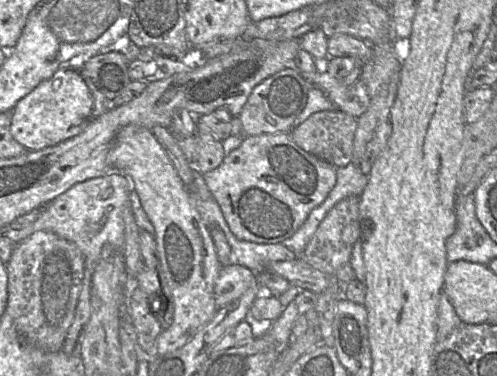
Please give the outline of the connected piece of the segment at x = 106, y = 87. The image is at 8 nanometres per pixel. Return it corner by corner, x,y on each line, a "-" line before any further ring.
108,51
88,59
82,69
73,69
78,70
83,78
90,77
96,88
112,100
131,82
128,76
129,61
127,55
121,52

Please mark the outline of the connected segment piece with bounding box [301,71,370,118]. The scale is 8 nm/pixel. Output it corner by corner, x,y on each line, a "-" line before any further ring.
326,71
301,75
312,87
321,89
337,110
358,118
369,106
370,97
359,79
351,85
344,85

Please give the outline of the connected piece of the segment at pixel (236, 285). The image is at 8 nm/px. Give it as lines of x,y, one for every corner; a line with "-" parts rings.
222,266
214,285
214,300
218,309
239,298
257,281
257,274
240,266

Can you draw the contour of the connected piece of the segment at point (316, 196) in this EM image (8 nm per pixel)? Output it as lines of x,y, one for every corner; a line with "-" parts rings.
289,133
260,134
244,136
239,147
227,154
217,168
203,174
203,179
214,199
219,204
230,231
237,239
258,244
282,244
284,240
290,238
302,226
311,210
325,201
336,184
336,167
304,151
291,139

